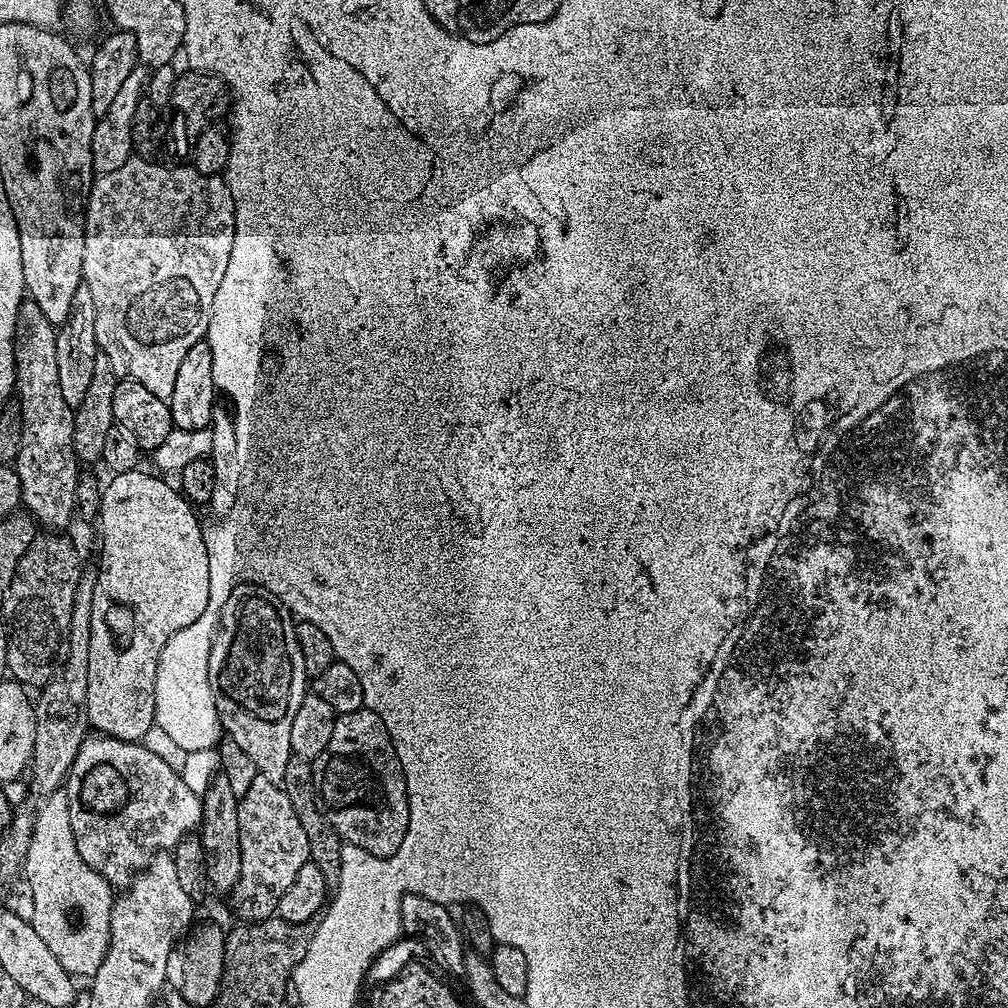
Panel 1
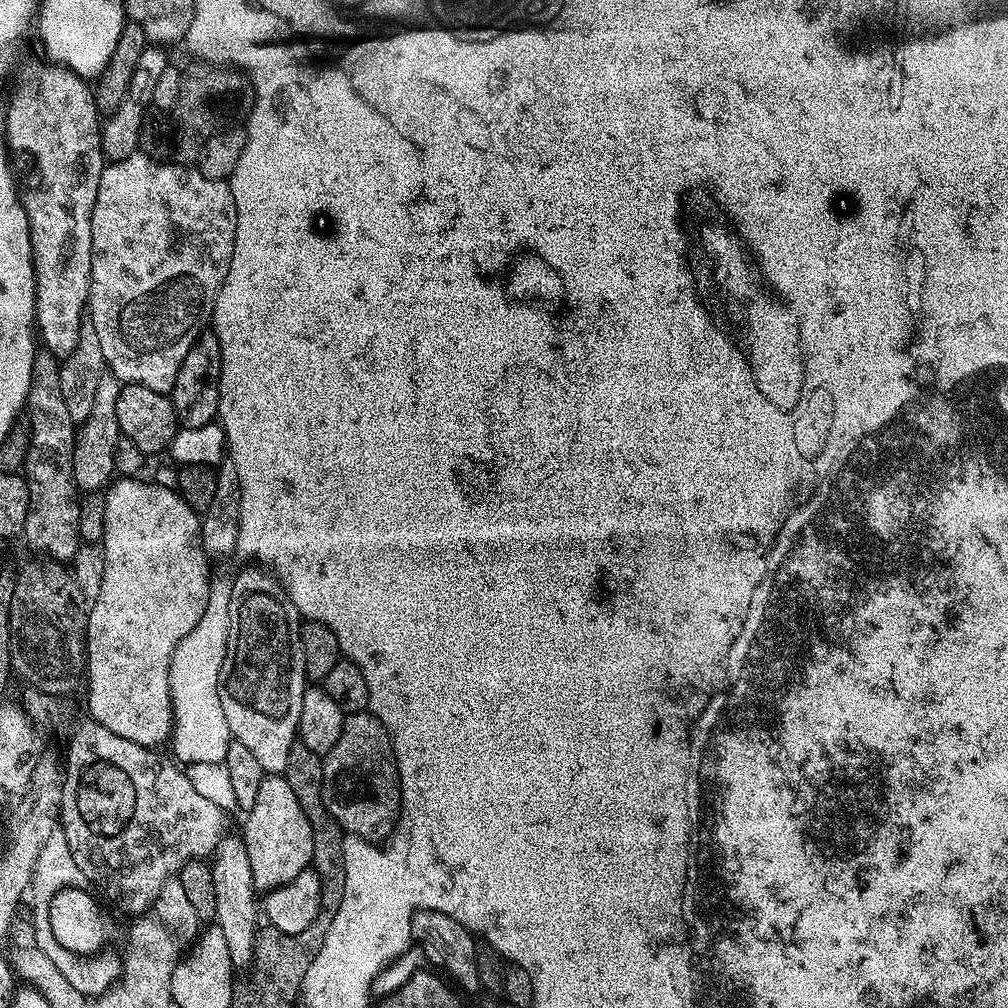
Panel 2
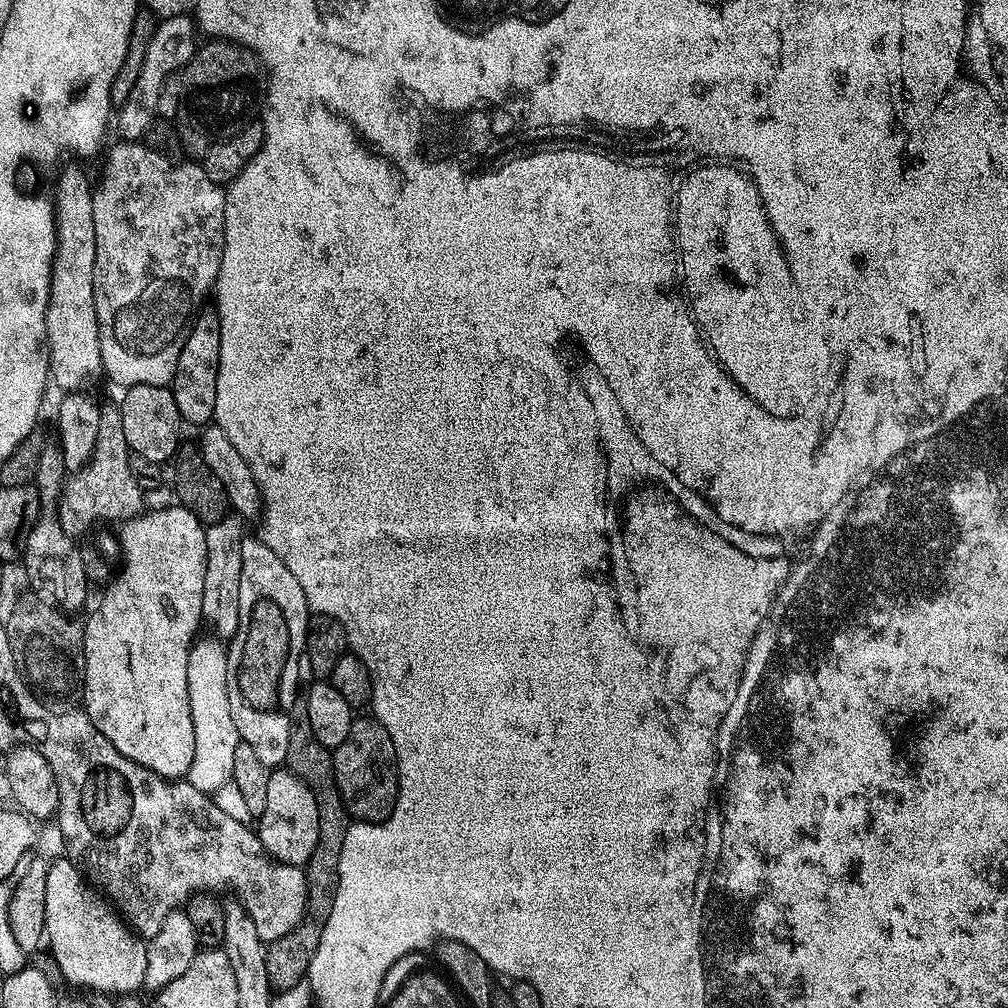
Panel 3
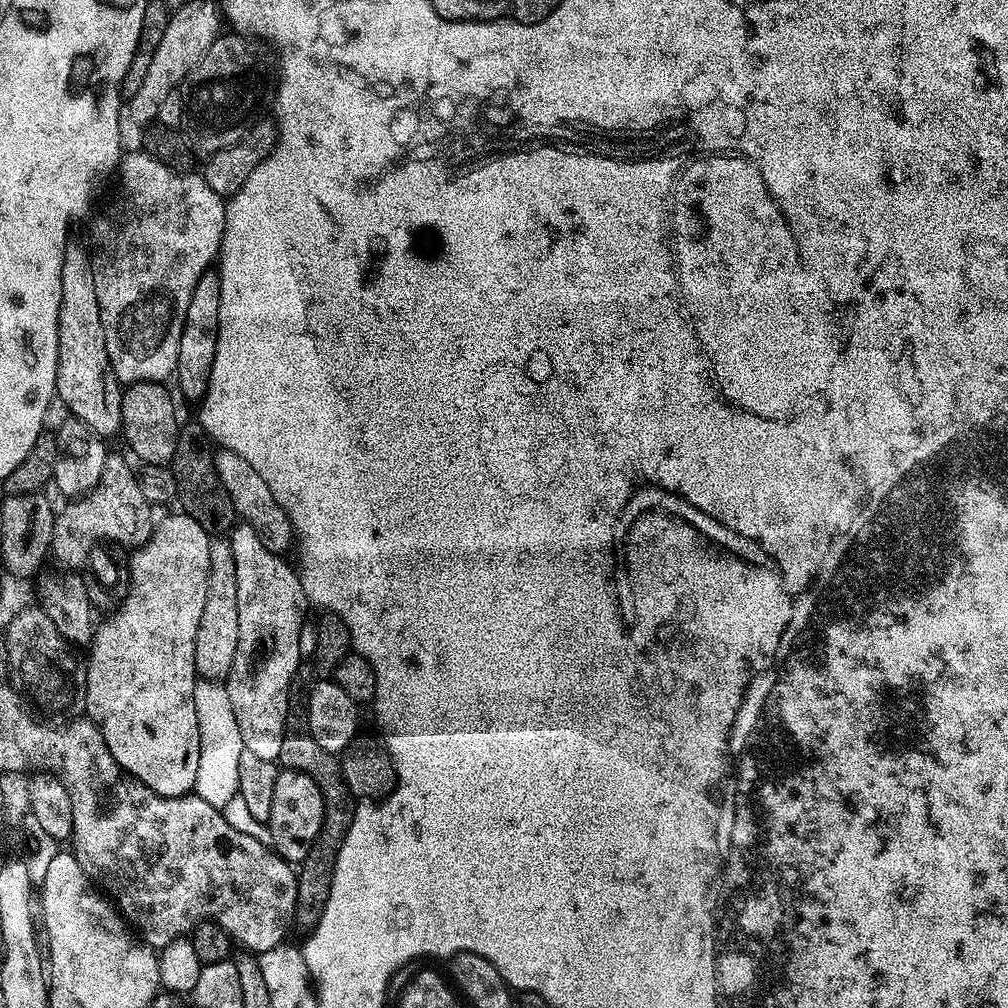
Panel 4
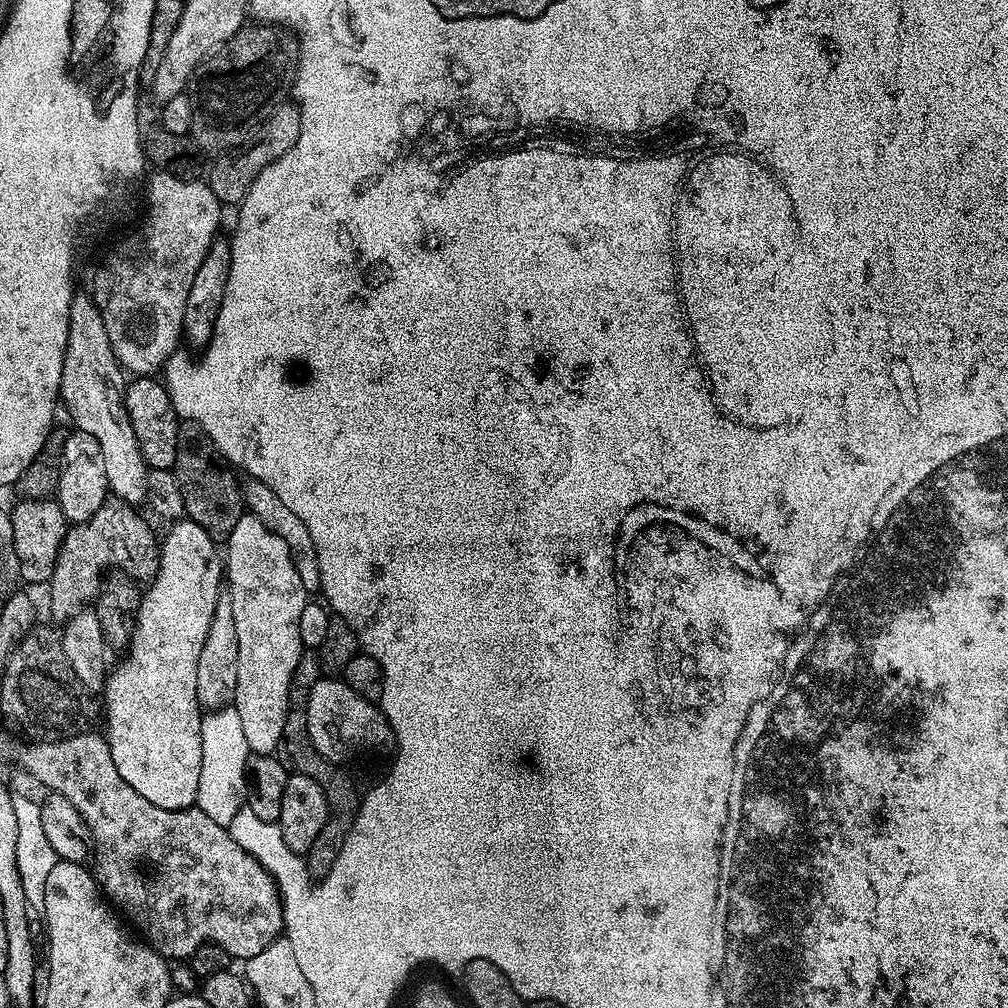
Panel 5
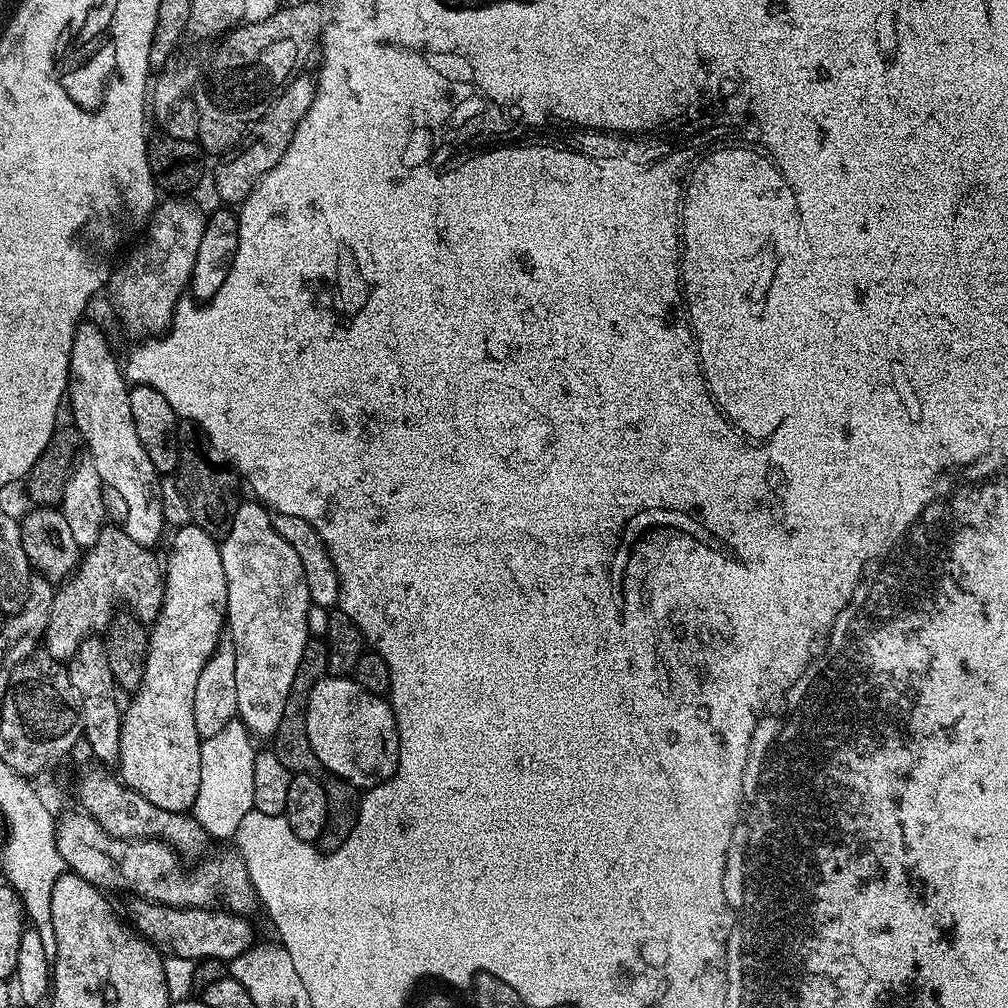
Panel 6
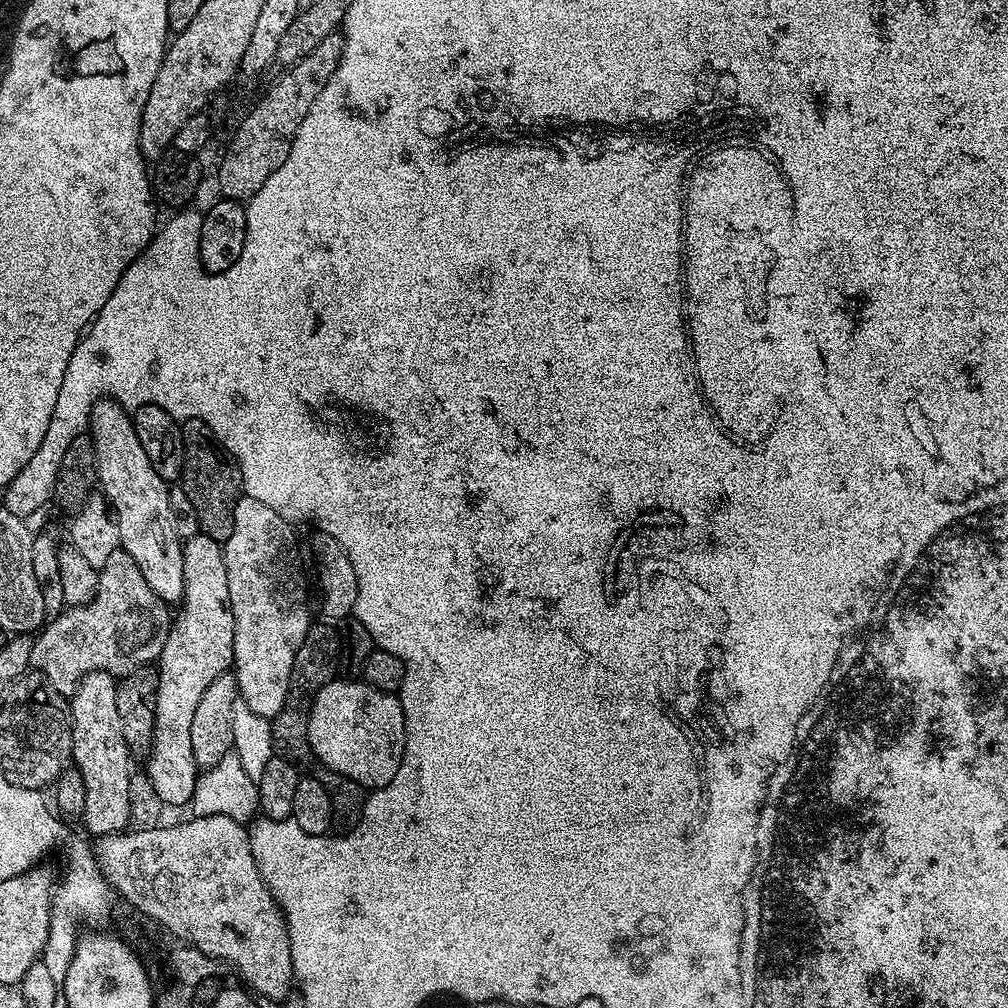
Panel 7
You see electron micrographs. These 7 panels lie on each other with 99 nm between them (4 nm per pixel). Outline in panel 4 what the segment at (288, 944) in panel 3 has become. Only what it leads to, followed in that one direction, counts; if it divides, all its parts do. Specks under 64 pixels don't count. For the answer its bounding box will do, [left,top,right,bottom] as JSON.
[278,666,357,921]

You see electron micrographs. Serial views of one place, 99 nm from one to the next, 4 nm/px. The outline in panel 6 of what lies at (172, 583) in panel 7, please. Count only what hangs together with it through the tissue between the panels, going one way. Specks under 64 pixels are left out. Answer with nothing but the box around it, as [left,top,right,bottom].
[67,322,166,548]

